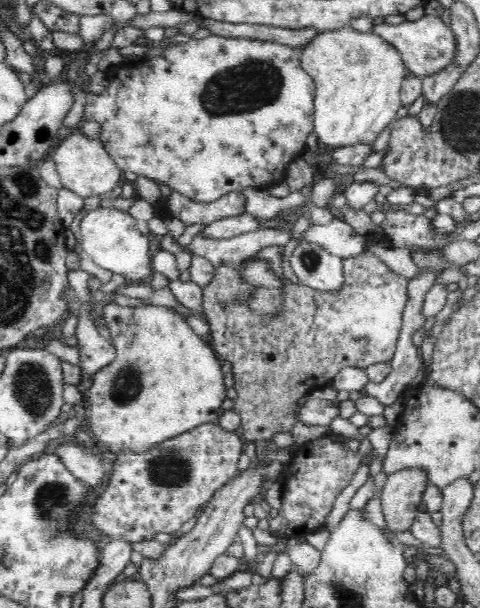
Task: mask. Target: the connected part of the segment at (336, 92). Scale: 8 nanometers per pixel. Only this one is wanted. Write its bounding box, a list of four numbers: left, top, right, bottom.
[300,24,405,147]

